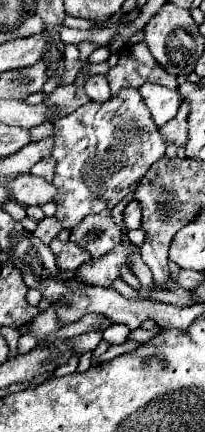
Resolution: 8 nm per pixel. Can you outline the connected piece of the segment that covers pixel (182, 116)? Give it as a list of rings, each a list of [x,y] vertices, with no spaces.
[[[183,102],[177,116],[173,120],[169,120],[163,128],[159,128],[159,132],[167,144],[177,144],[179,148],[183,148],[187,144],[187,114],[189,114],[189,106]]]

